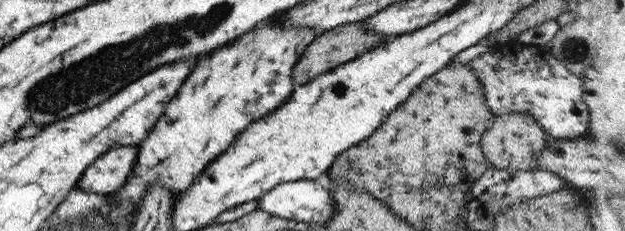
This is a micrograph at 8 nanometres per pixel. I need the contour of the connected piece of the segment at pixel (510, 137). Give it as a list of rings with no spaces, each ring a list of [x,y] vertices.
[[[509,112],[494,115],[479,138],[480,150],[490,167],[512,172],[530,171],[533,162],[549,142],[547,134],[528,114]]]

